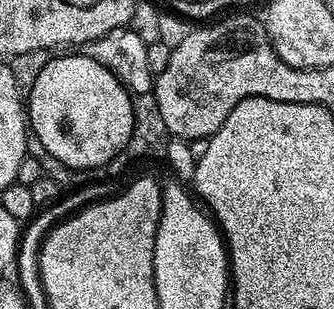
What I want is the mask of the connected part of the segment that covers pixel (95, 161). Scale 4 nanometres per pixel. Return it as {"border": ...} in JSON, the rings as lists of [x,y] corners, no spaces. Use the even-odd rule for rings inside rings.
{"border":[[[81,54],[60,56],[57,60],[55,57],[49,59],[48,65],[40,71],[34,86],[27,93],[26,120],[30,125],[30,132],[37,136],[50,154],[66,166],[77,170],[103,169],[115,155],[127,149],[134,126],[132,96],[106,66]]]}

